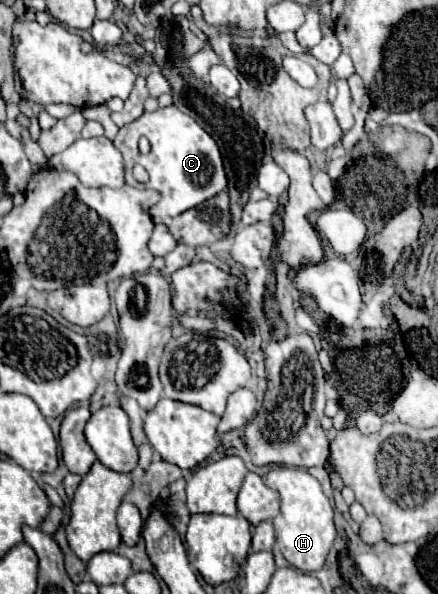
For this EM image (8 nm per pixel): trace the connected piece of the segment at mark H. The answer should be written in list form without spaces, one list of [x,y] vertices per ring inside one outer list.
[[[275,467],[267,473],[265,485],[277,489],[281,495],[281,513],[273,519],[279,551],[289,561],[289,565],[301,571],[319,571],[335,539],[333,507],[325,497],[321,483],[305,469]]]

